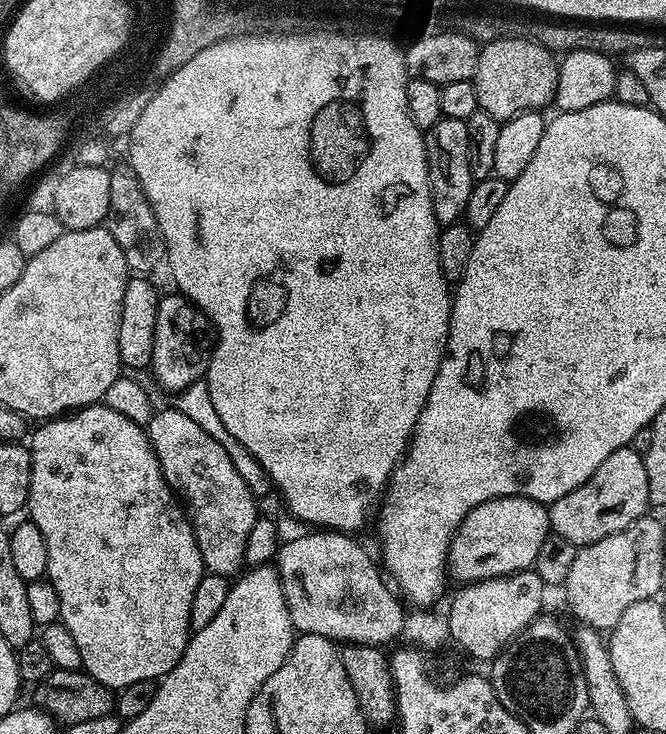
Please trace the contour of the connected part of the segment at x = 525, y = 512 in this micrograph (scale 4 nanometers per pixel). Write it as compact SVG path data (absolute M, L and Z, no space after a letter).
M503 496L482 502L466 514L452 536L452 545L448 548L447 575L461 580L461 585L476 584L480 580L493 580L499 576L512 576L515 572L531 569L538 558L538 549L550 535L548 508L525 496Z

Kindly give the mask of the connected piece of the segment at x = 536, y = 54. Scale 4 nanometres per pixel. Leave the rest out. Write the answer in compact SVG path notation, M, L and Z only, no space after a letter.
M534 40L490 41L481 47L476 73L471 78L472 84L478 90L479 111L503 122L523 112L547 109L547 104L551 105L555 101L559 73L558 60L554 53L536 44Z

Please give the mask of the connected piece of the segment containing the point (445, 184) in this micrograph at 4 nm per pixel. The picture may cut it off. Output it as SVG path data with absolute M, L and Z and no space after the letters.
M441 118L435 126L427 129L424 145L428 159L428 184L432 188L432 205L436 221L441 226L455 224L464 216L466 202L470 202L470 190L474 183L468 157L468 121Z

